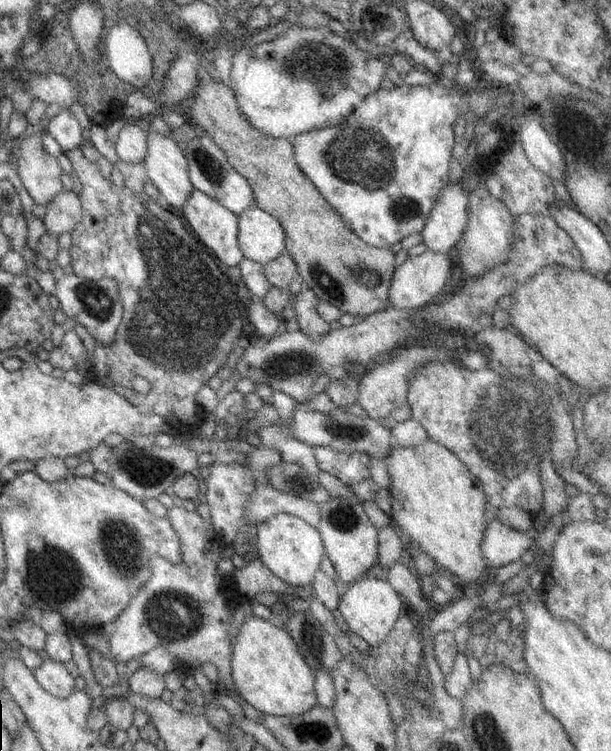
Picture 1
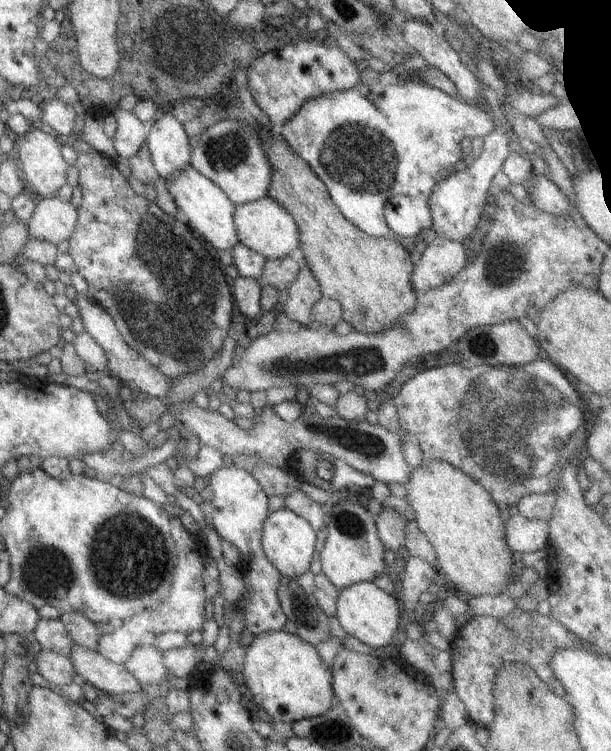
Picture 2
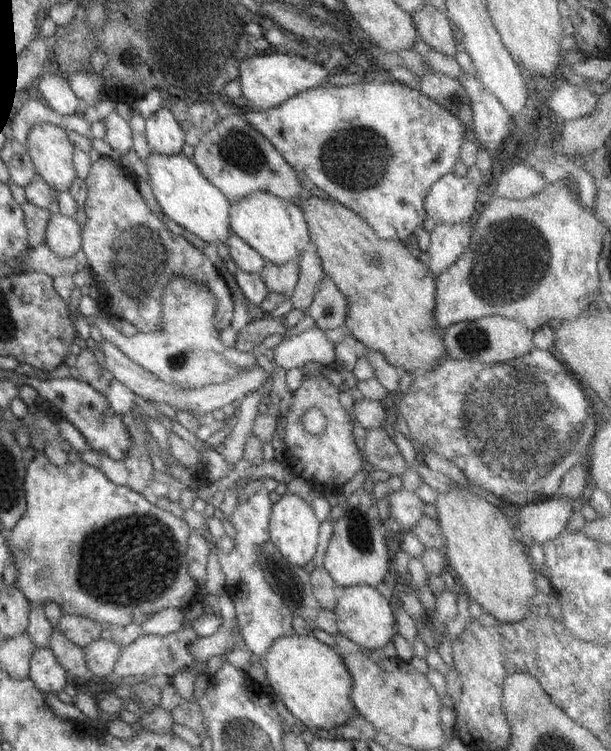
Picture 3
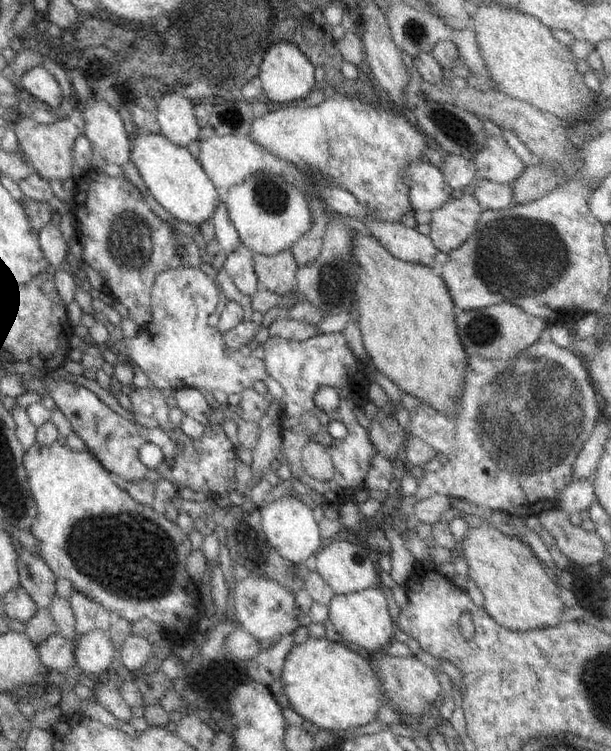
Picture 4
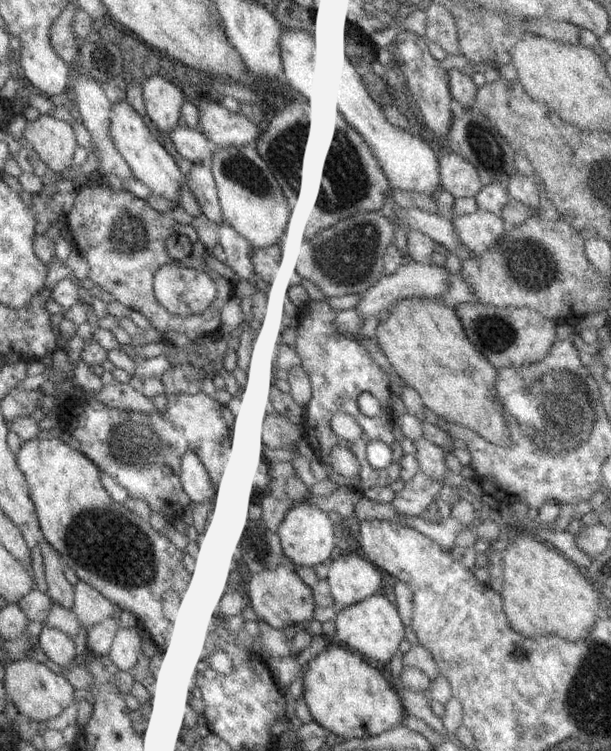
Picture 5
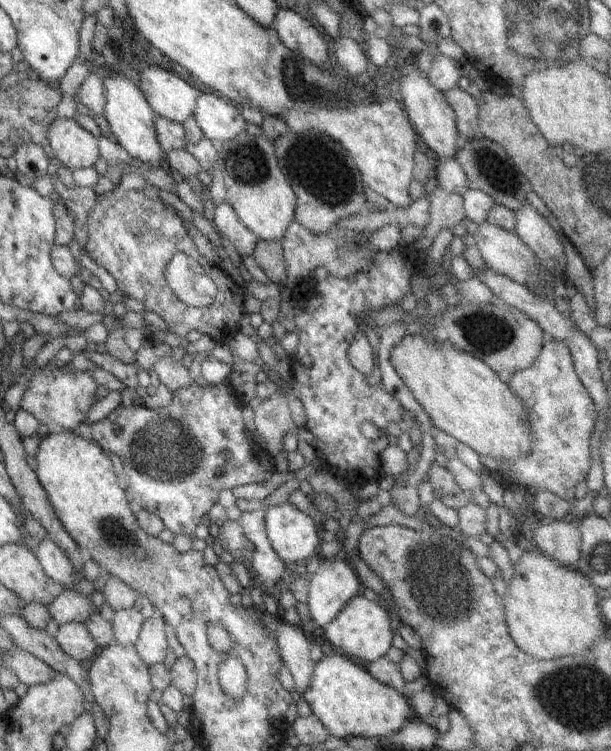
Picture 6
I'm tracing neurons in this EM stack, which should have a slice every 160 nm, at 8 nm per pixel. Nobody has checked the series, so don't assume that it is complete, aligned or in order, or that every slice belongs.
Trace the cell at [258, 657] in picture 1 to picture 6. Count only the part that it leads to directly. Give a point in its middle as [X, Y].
[348, 702]

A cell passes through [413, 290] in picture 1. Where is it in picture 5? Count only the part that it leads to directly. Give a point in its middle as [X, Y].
[479, 232]

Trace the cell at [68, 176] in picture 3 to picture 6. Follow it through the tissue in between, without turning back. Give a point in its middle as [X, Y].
[75, 148]

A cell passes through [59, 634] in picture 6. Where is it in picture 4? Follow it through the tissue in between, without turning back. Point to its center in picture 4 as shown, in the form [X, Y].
[55, 653]

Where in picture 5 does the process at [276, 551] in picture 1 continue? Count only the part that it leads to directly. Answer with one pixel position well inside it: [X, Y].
[307, 537]

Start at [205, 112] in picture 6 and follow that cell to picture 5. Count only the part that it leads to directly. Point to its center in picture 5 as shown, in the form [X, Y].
[223, 128]

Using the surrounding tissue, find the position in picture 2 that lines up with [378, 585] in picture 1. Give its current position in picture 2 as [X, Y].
[375, 585]

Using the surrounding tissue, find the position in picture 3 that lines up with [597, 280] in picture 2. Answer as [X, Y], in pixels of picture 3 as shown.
[594, 280]

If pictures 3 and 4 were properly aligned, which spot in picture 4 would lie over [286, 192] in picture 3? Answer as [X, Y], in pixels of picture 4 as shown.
[290, 190]

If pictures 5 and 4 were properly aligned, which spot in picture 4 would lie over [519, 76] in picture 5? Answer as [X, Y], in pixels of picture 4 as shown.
[502, 86]

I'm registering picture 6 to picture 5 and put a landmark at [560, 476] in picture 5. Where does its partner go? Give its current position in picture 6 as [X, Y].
[544, 472]

